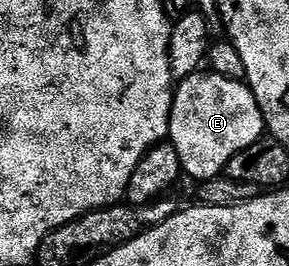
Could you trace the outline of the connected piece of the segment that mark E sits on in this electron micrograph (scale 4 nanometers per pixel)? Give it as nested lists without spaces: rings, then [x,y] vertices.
[[[203,68],[196,74],[190,74],[187,78],[177,83],[174,91],[174,103],[170,113],[170,141],[180,152],[180,164],[188,179],[195,178],[195,183],[207,182],[210,178],[219,177],[225,171],[227,164],[244,148],[256,144],[267,133],[266,121],[262,119],[262,109],[245,81],[220,76]]]

